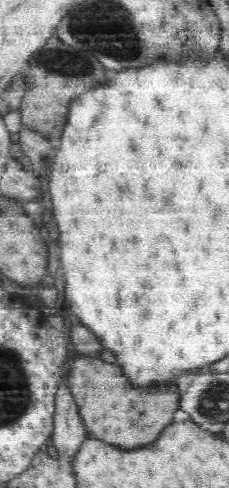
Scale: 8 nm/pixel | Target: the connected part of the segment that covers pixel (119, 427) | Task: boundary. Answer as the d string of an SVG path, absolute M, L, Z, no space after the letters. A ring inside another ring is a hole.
M80 355L73 359L66 369L64 381L89 438L106 442L122 452L153 443L179 407L177 387L131 389L119 366L103 362L100 357Z

